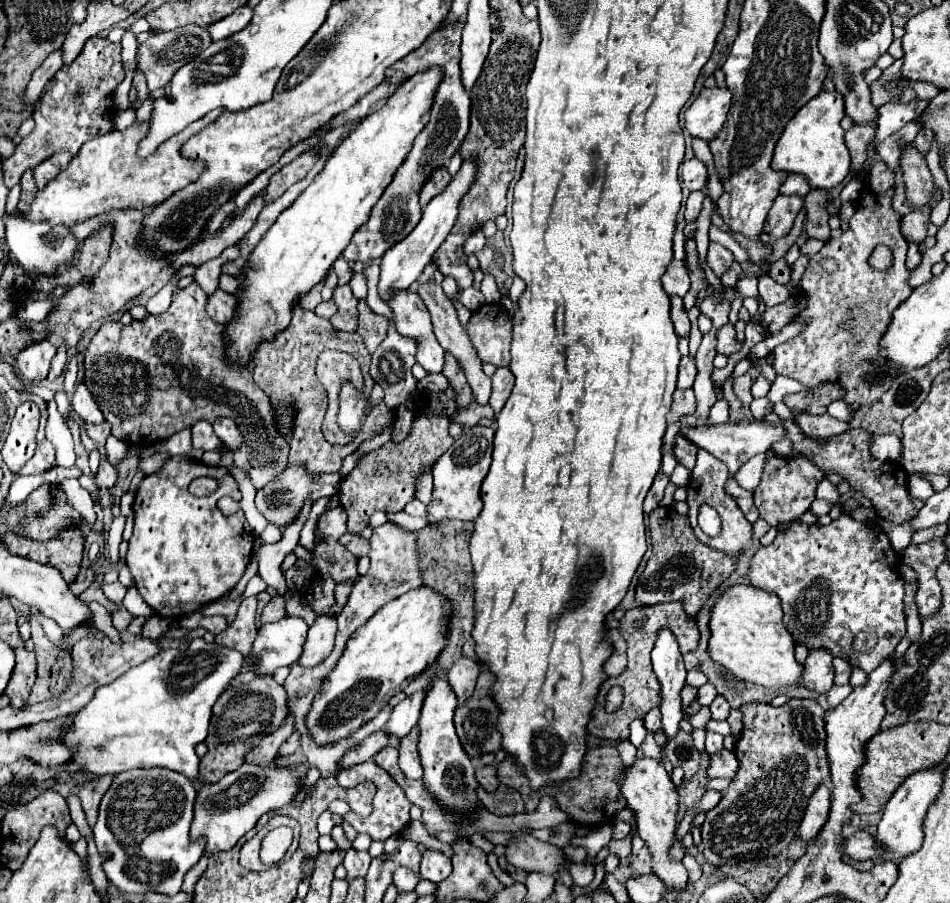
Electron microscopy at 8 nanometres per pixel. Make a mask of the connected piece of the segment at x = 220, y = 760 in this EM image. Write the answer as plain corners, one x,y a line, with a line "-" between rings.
251,671
241,673
231,683
231,689
225,691
225,695
221,695
213,705
209,735
205,739
205,745
209,747
209,751
201,759
199,779
217,783
225,773
241,767
245,761
245,755
253,747
257,747
263,737
277,731
279,725
285,721
287,713
289,709
287,709
285,689
277,685
273,677
255,677

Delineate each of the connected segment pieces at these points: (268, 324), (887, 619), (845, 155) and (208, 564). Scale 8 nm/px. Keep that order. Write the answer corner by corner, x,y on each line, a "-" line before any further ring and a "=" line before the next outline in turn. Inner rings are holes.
431,67
429,71
417,73
413,75
413,79
401,83
395,89
395,93
389,95
387,103
381,109
367,115
351,129
351,133
329,155
323,171
295,199
295,203
277,217
273,227
263,235
261,243
255,247
255,251
251,253
251,257
243,267
245,281
241,291
239,317
231,327
225,329
225,343
229,347
231,361
251,359
263,339
273,339
273,335
277,335
287,327
287,323
291,321
293,303
301,295
309,293
309,289
327,275
333,261
349,245
351,235
369,219
373,205
383,195
385,187
391,183
397,167
405,161
405,155
409,155
409,147
413,147
413,139
419,135
421,127
429,123
429,107
433,107
433,95
437,93
437,83
441,81
441,75
443,75
441,67
=
847,499
841,505
841,515
827,527
819,525
791,525
779,531
769,547
761,547
749,567
749,579
753,587
775,593
783,605
783,621
795,643
811,647
829,647
833,655
841,655
851,665
861,667
871,673
881,659
893,655
897,643
905,635
905,579
899,575
899,555
889,547
889,537
879,525
863,523
851,517
859,509
857,499
-
869,633
875,637
875,645
869,651
859,651
855,647
857,635
=
821,91
821,95
813,97
797,115
787,123
783,135
775,145
773,169
803,173
811,187
833,189
839,185
851,169
851,153
845,145
845,131
839,125
845,115
845,101
839,91
=
189,455
167,457
163,467
157,473
143,477
143,481
135,493
135,503
133,503
135,529
129,539
127,567
133,573
137,591
141,593
145,603
151,609
155,609
157,615
171,617
171,619
181,619
185,615
191,615
193,611
201,609
203,605
207,605
211,601
217,601
227,591
231,591
237,585
237,581
241,579
241,575
245,573
245,567
251,561
255,533
249,527
243,511
237,511
235,515
225,517
217,509
217,501
223,495
229,495
235,501
241,501
239,485
235,481
235,477
229,473
229,469
205,465
203,461
195,461
-
197,477
219,479
219,489
213,495
203,497
203,499
191,495
187,491
187,487

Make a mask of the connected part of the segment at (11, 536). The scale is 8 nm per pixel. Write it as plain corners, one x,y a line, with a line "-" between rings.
69,525
65,527
65,531
61,531
61,535
47,541
35,541
25,535
19,535
17,531
5,531
5,539
1,539
1,543
13,555
21,555
37,563
57,567
63,579
71,583
75,581
81,567
85,535
79,525

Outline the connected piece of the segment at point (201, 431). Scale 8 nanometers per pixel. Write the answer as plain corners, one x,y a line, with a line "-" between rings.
197,421
197,423
193,425
193,447
195,447
195,449
201,447
203,451
209,451
209,449
223,449
223,443
221,443
221,439
215,435
211,423

